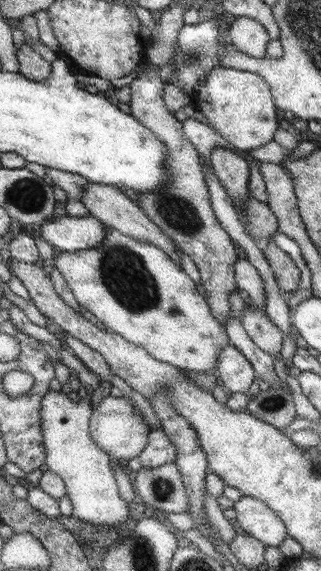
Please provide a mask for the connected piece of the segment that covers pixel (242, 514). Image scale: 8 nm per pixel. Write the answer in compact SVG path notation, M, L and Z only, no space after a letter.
M243 496L234 503L237 521L246 534L255 537L266 547L279 548L289 536L282 519L262 500Z

